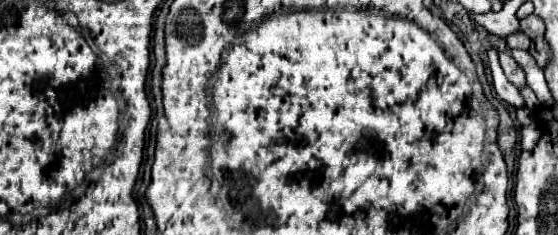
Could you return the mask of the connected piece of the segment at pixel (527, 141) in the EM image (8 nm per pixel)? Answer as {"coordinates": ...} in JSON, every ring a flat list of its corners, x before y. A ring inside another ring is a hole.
{"coordinates":[[531,122,529,126,523,126,519,130,519,136,521,136,521,146,525,150,533,150,533,146,537,144,539,136,541,136,541,130,539,130,539,124,537,122]]}

